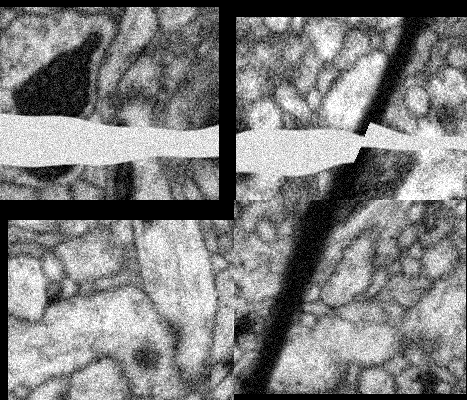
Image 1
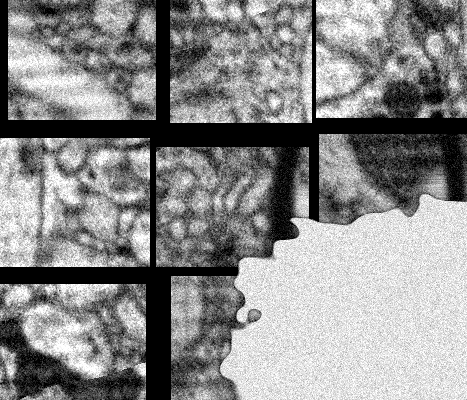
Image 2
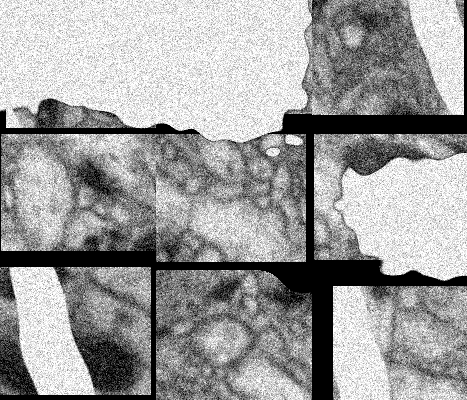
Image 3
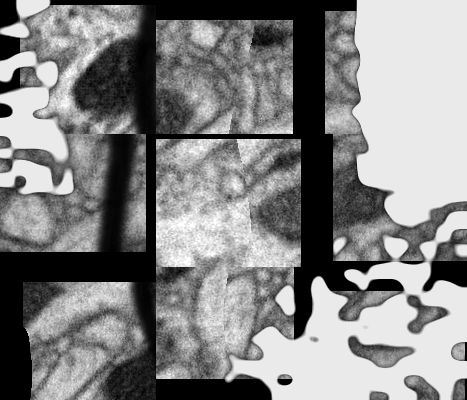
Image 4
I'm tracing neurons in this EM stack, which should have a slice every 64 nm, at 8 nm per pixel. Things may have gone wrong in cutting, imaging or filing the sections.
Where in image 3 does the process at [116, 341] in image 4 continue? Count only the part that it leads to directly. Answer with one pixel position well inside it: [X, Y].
[99, 307]

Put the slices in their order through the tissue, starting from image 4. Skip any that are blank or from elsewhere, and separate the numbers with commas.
4, 3, 1, 2

